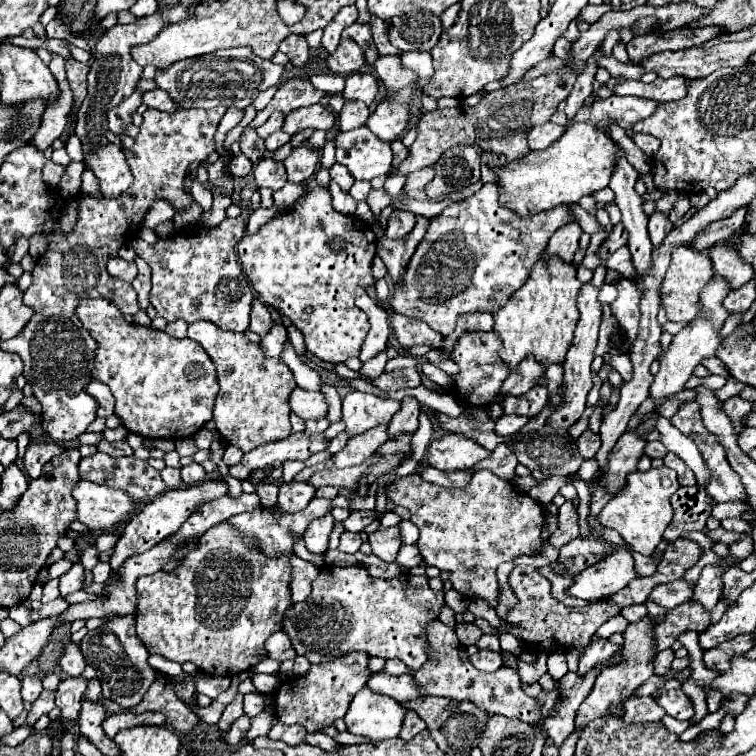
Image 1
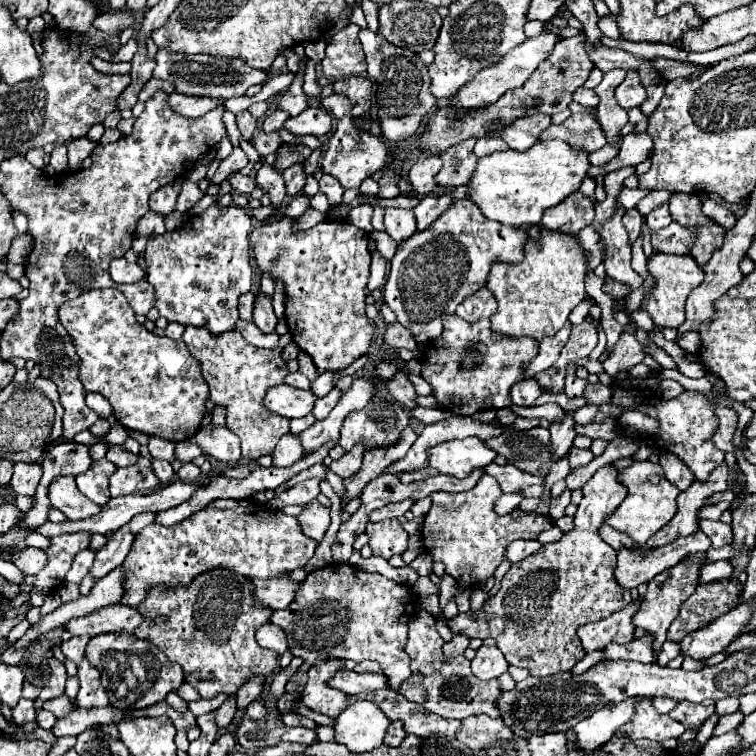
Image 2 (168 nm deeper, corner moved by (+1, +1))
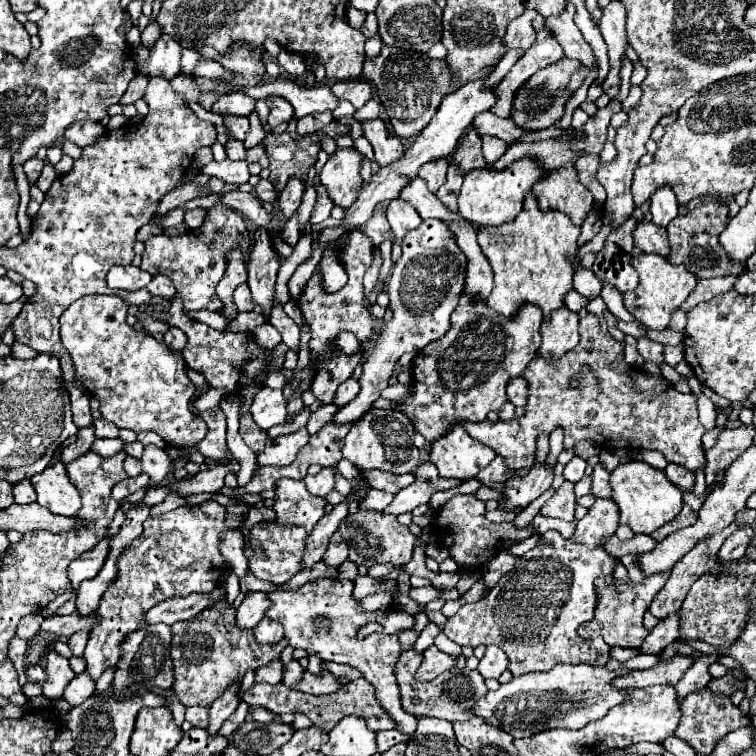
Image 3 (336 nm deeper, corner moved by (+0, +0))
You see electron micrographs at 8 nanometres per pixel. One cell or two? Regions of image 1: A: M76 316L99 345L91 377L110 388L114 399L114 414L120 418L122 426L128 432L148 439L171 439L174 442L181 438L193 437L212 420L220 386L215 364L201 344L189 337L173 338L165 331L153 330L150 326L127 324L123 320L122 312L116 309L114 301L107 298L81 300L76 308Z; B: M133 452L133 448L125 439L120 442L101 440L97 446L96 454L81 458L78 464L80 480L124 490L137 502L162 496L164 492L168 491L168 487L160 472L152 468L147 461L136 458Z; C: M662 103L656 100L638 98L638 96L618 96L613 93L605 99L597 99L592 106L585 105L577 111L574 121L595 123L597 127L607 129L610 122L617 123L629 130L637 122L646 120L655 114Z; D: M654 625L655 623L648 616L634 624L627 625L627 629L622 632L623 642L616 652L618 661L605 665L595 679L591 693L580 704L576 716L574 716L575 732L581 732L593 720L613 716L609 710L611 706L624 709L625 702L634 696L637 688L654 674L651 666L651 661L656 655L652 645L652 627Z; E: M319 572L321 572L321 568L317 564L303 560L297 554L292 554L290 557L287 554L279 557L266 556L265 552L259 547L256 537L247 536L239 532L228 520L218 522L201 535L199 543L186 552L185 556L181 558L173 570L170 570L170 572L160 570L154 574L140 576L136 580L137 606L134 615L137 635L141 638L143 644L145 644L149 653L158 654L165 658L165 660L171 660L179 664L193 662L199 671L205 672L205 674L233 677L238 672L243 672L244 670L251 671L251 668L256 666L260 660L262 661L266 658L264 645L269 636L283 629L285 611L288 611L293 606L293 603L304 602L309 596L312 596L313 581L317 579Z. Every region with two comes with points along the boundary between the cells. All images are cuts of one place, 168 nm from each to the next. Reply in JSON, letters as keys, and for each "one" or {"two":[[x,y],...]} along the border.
{"A":"one","B":{"two":[[97,451],[106,452],[114,456],[133,455]]},"C":"one","D":"one","E":{"two":[[290,557],[292,574],[289,588],[294,602]]}}

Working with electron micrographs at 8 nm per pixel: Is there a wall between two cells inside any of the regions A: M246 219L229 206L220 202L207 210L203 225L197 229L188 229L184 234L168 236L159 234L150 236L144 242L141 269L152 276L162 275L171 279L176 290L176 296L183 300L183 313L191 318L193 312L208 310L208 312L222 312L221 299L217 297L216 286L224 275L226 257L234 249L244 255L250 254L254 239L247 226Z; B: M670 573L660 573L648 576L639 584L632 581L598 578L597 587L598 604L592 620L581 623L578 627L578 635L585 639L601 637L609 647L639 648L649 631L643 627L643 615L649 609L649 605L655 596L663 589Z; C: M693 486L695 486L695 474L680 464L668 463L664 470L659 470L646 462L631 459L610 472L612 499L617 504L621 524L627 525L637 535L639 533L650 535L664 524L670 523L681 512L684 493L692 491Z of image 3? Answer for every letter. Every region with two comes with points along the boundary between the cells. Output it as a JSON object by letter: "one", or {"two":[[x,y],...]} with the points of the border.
{"A":"one","B":"one","C":{"two":[[664,470],[666,477],[683,493]]}}

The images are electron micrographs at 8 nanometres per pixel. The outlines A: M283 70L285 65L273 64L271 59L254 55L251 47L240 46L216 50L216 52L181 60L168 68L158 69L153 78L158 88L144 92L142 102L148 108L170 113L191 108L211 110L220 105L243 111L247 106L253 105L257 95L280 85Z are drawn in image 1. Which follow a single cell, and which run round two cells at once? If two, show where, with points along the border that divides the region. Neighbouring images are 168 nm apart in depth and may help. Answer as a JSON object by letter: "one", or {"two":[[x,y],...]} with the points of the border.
{"A":{"two":[[158,87],[169,97],[180,108]]}}

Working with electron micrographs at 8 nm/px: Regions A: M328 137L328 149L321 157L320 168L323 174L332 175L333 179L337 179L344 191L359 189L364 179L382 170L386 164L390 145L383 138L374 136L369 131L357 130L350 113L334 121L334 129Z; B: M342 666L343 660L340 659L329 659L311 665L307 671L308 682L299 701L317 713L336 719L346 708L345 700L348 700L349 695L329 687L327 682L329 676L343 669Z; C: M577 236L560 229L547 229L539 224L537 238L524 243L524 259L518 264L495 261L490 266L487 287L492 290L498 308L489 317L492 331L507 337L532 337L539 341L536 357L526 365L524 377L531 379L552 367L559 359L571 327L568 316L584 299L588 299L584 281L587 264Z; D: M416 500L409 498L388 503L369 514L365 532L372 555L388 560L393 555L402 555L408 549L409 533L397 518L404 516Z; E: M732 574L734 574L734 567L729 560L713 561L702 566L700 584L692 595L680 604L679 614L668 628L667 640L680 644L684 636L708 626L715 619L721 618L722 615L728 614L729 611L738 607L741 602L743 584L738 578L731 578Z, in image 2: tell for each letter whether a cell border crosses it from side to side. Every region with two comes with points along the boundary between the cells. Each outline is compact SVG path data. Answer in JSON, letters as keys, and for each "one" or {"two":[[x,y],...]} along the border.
{"A":"one","B":"one","C":{"two":[[568,322],[553,335],[544,337],[539,342]]},"D":{"two":[[396,518],[384,518],[369,522]]},"E":{"two":[[730,578],[723,577],[700,583]]}}

